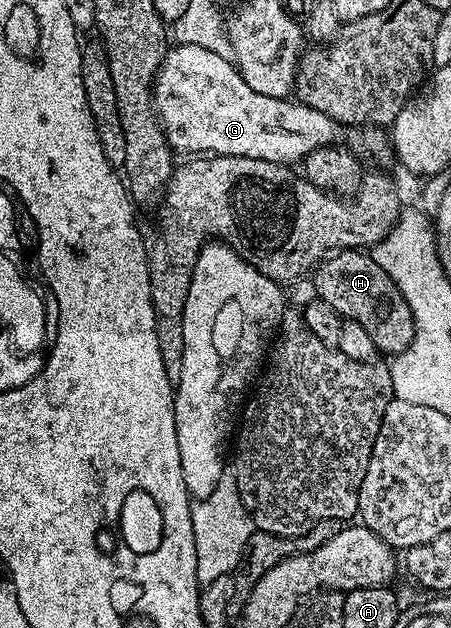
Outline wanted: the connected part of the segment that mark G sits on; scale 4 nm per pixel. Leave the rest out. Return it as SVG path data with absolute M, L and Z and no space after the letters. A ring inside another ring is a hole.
M176 43L168 51L163 65L155 74L153 99L159 125L163 127L163 133L176 153L237 155L289 166L306 159L308 154L317 152L321 147L332 145L339 131L337 123L320 111L287 98L270 98L269 95L249 90L249 82L241 78L238 68L230 59L201 46Z

